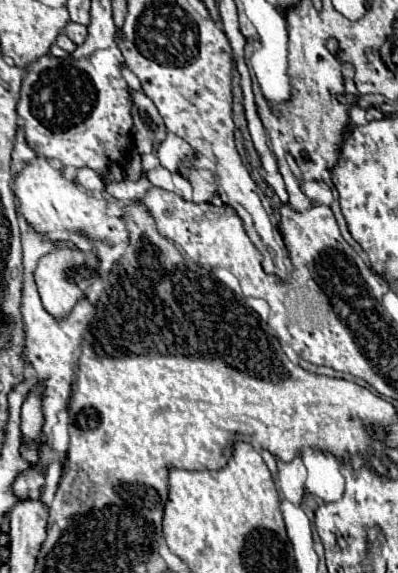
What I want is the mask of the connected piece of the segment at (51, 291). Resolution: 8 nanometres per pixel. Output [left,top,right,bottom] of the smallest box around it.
[35,249,99,317]

